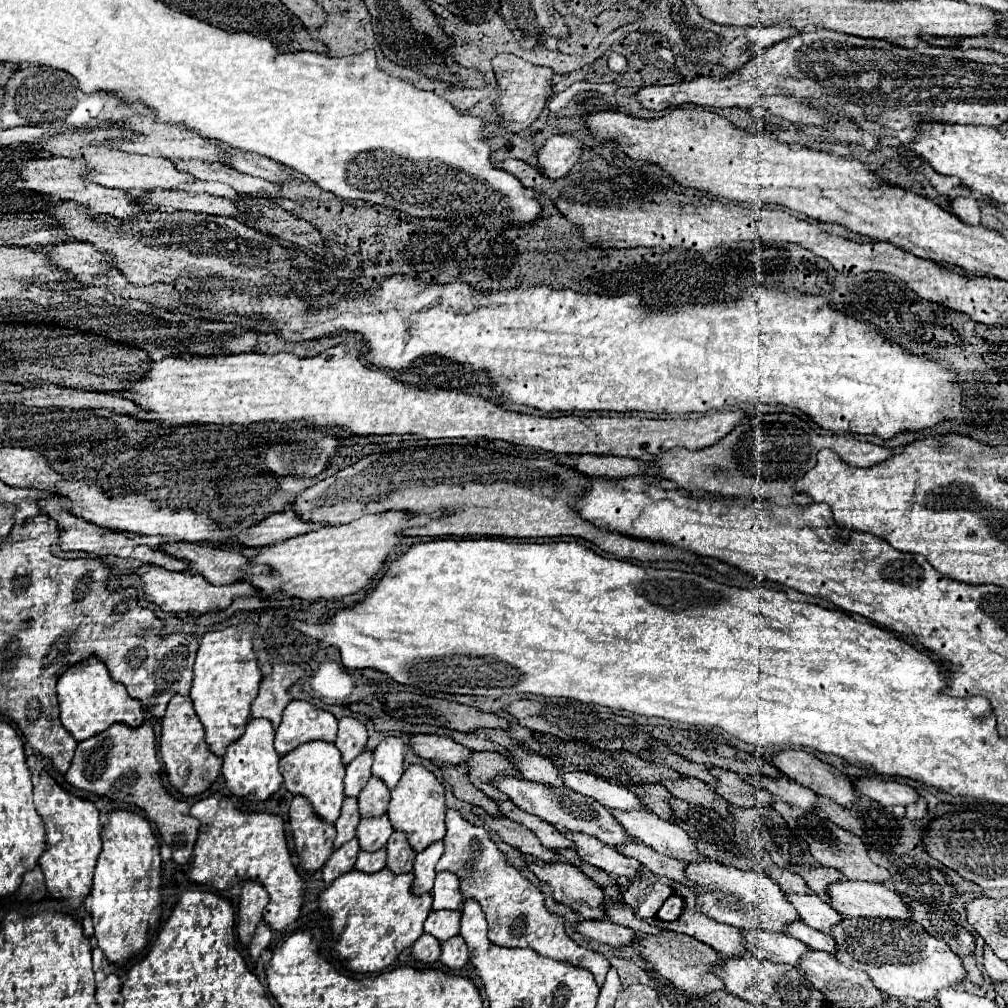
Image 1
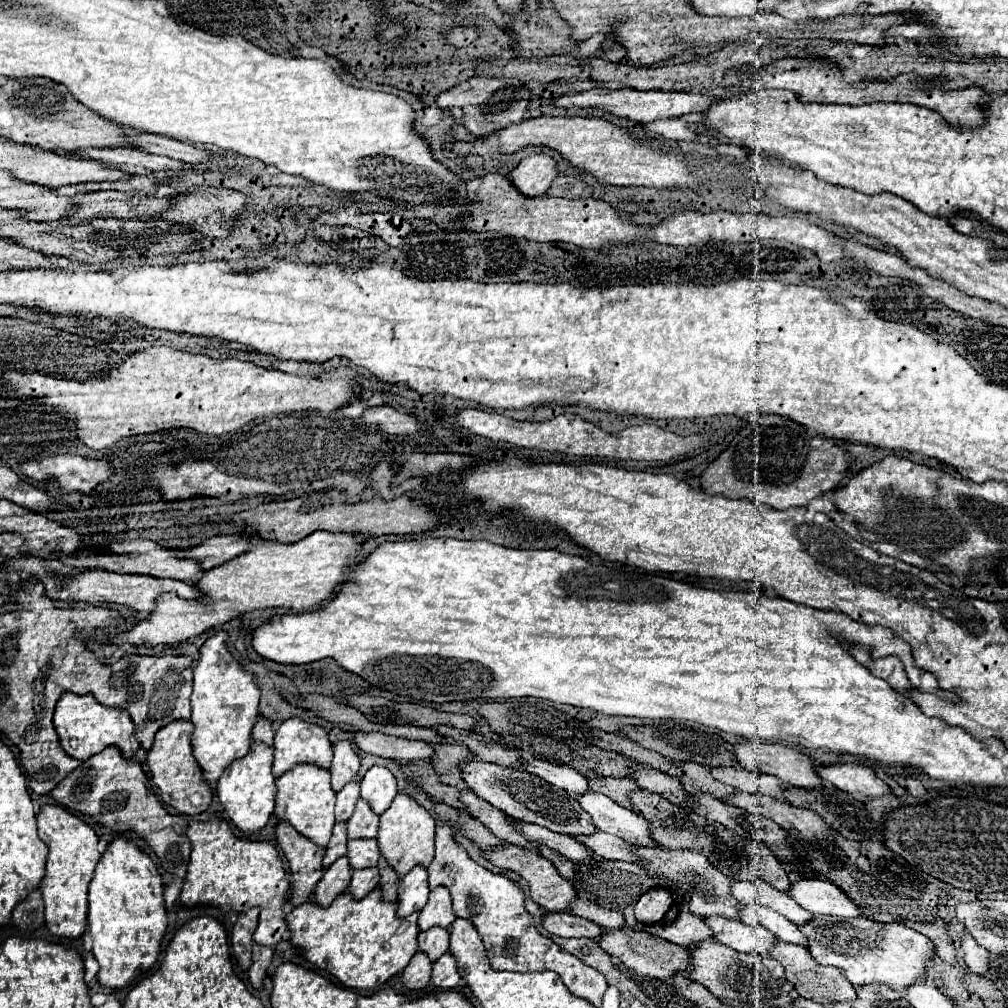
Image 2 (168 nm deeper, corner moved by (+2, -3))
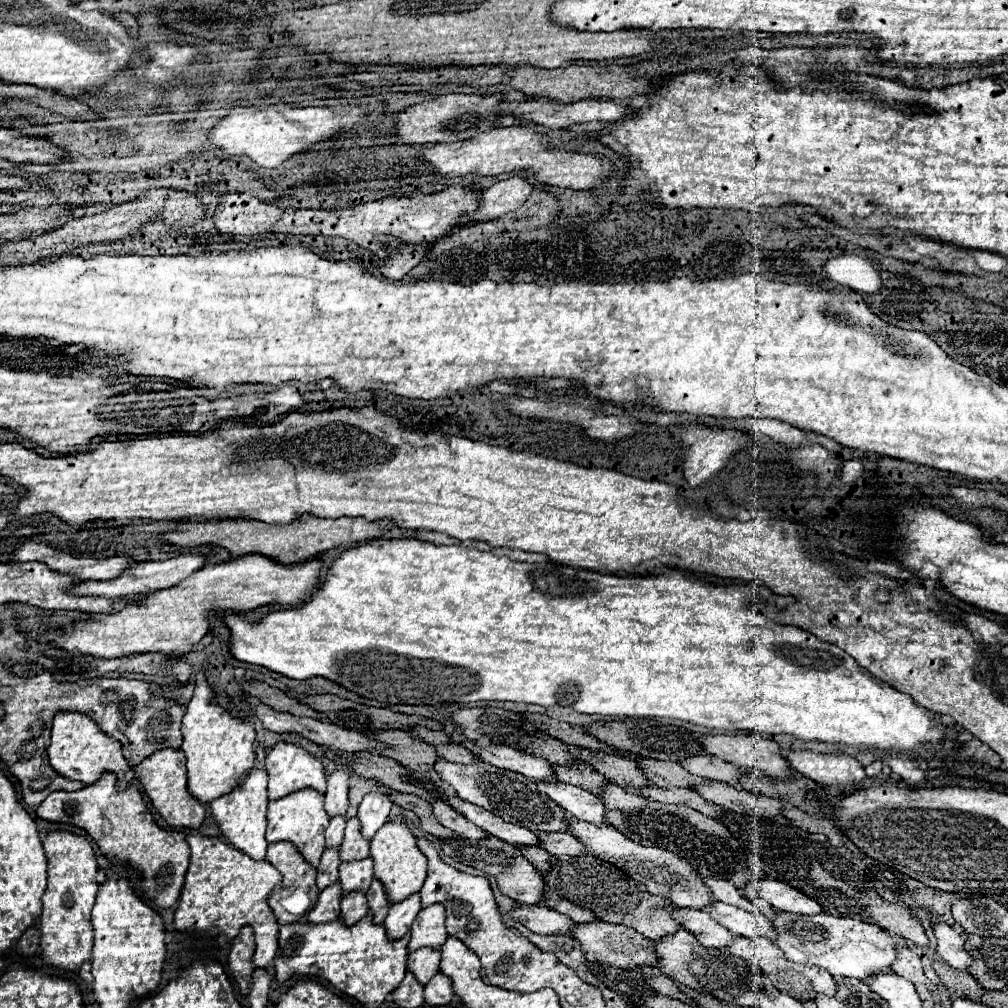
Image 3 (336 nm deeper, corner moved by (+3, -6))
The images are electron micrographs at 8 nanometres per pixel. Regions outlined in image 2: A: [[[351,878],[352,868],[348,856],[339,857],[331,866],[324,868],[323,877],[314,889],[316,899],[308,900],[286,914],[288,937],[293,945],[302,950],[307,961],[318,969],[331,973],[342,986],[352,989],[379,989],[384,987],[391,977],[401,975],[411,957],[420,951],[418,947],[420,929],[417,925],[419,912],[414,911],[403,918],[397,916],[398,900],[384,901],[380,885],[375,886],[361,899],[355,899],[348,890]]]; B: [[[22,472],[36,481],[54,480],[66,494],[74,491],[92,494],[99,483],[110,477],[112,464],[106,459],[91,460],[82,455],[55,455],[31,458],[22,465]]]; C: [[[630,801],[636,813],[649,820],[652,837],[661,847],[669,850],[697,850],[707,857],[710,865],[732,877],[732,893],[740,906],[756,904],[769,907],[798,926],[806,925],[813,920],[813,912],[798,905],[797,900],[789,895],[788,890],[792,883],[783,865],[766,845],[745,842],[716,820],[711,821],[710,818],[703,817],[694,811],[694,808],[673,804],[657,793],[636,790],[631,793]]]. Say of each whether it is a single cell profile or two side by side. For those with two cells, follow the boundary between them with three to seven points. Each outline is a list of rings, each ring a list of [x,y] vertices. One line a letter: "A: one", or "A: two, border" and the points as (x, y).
A: two, border (347, 890), (340, 892), (327, 905), (321, 905), (314, 901)
B: one
C: two, border (734, 880), (765, 880), (780, 890), (787, 892)

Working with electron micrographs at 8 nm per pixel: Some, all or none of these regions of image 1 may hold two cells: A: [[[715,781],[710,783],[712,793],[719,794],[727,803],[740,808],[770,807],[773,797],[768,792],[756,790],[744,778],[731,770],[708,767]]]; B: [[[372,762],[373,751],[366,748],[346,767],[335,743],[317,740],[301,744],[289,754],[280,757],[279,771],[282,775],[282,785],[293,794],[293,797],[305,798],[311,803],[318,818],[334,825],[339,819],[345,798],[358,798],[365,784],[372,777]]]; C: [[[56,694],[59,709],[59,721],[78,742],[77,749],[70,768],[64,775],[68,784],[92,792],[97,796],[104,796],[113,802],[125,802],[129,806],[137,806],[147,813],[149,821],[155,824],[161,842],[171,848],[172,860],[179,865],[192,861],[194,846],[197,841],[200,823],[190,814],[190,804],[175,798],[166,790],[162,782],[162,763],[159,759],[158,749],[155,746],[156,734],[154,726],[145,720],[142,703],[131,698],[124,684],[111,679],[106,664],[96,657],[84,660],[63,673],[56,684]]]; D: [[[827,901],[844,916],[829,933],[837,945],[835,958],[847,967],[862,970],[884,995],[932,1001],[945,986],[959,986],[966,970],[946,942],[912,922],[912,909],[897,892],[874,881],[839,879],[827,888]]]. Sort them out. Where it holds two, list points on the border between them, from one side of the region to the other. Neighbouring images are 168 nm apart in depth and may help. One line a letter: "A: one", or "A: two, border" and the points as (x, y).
A: one
B: two, border (346, 767), (343, 778), (345, 797)
C: two, border (146, 720), (137, 727), (129, 727), (124, 723), (113, 723), (106, 729), (78, 743)
D: two, border (844, 917), (846, 915), (909, 919)

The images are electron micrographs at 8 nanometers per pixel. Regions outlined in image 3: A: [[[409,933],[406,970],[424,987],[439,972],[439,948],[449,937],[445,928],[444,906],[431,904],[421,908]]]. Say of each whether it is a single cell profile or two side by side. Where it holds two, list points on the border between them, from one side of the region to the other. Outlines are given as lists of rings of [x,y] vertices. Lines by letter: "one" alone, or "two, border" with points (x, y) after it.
A: two, border (438, 950), (431, 947), (421, 947), (409, 952)

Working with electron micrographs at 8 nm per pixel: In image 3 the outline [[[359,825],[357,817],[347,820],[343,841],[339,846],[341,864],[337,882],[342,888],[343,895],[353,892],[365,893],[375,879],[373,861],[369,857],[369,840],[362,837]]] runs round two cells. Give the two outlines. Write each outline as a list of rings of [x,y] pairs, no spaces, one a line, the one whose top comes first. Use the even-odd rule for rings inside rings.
[[[357,817],[347,820],[342,844],[339,846],[341,862],[364,860],[370,856],[369,840],[365,840],[360,833],[360,822]]]
[[[372,858],[341,862],[337,882],[342,888],[342,894],[353,892],[365,893],[370,888],[374,877]]]

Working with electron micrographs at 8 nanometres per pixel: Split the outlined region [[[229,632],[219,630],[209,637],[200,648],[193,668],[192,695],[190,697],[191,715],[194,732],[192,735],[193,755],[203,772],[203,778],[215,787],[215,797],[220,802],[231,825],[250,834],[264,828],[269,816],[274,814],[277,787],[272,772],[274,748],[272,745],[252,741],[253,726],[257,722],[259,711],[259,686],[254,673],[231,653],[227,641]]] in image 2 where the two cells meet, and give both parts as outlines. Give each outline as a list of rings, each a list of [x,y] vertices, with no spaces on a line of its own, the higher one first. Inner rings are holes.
[[[219,630],[209,637],[200,648],[199,656],[195,659],[197,665],[193,668],[192,695],[190,697],[191,715],[194,732],[192,735],[193,755],[203,772],[203,778],[213,786],[216,784],[223,771],[237,758],[244,757],[249,752],[252,743],[252,730],[257,722],[259,711],[259,686],[254,673],[231,653],[227,641],[229,632]]]
[[[252,741],[249,752],[237,758],[223,771],[215,787],[215,797],[220,802],[231,825],[250,834],[264,828],[269,816],[274,814],[277,787],[272,772],[274,748],[272,745]]]

